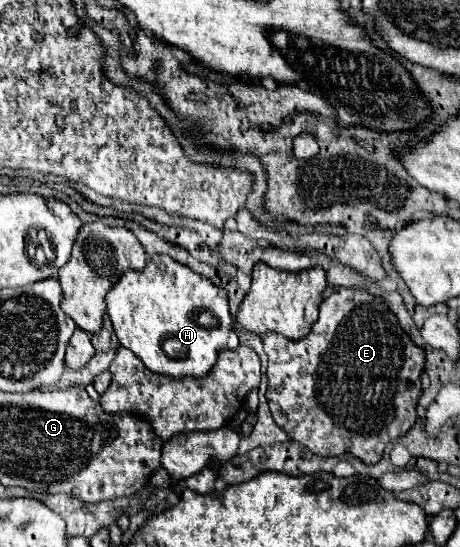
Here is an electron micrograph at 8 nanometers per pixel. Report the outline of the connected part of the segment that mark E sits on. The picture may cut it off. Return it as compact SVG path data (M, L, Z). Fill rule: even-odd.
M341 288L321 302L319 320L309 336L291 342L279 334L267 334L263 348L268 356L267 402L273 420L293 440L301 442L313 454L343 456L351 454L365 464L377 464L385 446L405 434L417 422L417 400L421 396L421 372L425 354L399 328L385 302L363 290Z

